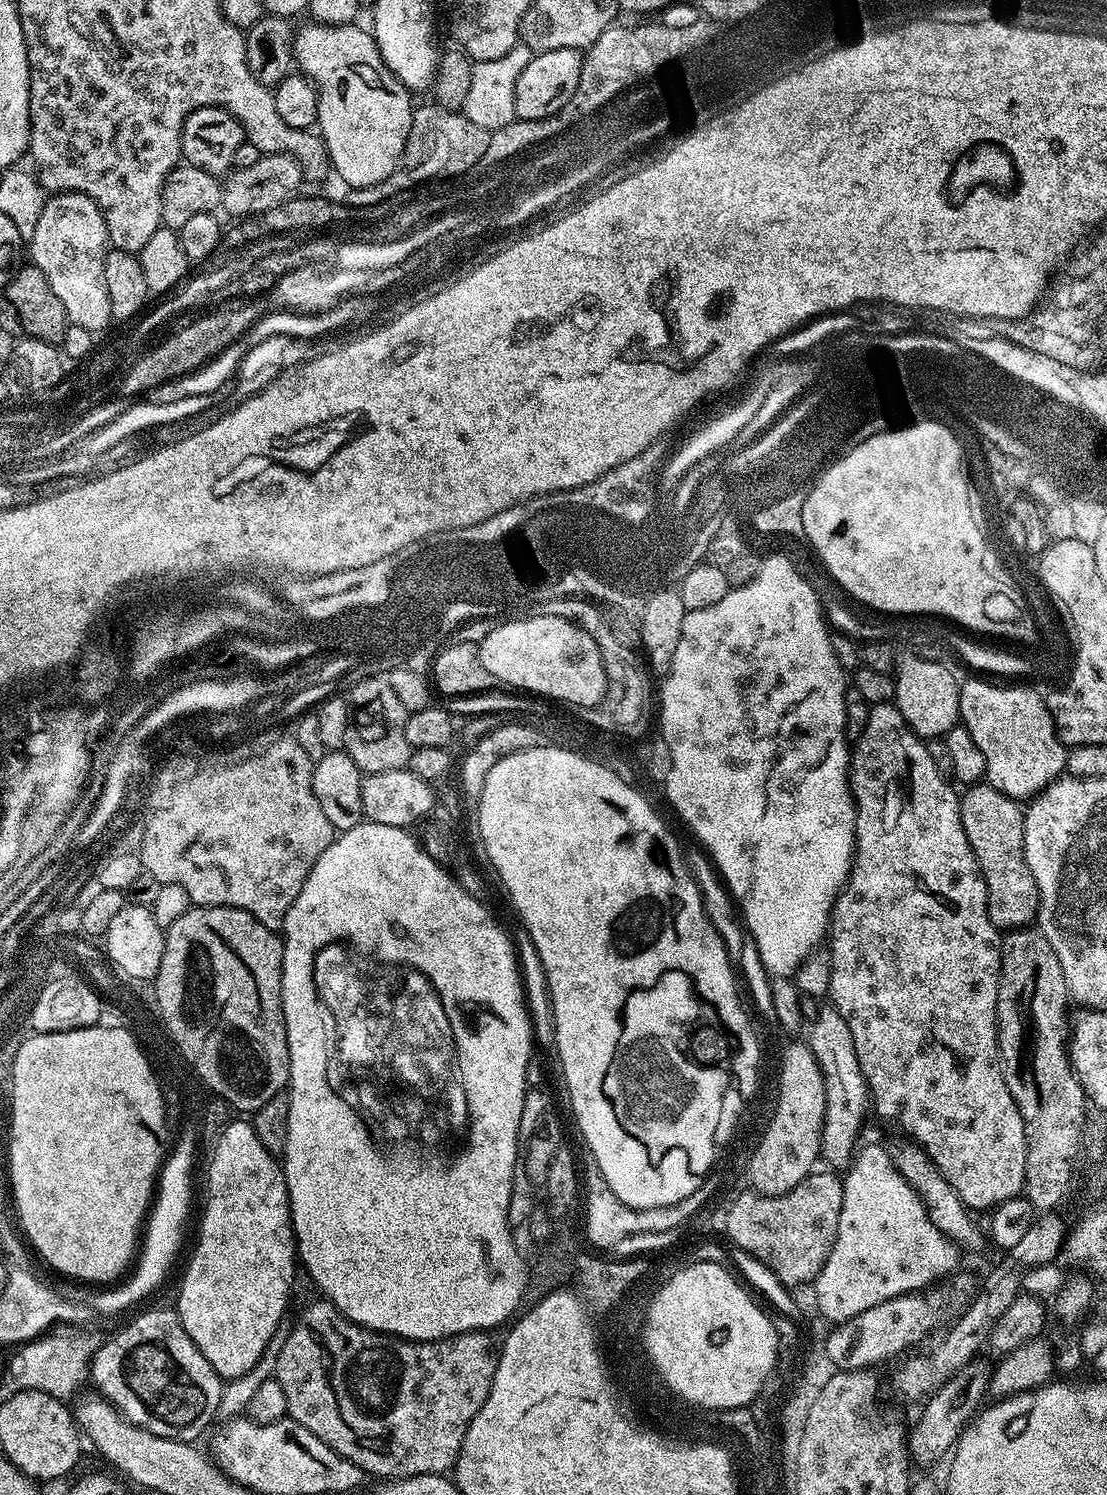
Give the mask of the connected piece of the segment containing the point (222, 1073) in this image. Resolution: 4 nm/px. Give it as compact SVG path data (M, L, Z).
M193 906L189 908L178 922L174 922L164 933L164 953L162 966L158 966L158 974L154 981L154 999L161 1007L162 1018L168 1019L176 1040L187 1053L188 1059L199 1069L201 1076L208 1080L209 1088L221 1097L225 1105L233 1104L240 1112L255 1114L270 1098L281 1095L285 1091L290 1070L290 1050L286 1042L286 1022L284 1021L284 1007L282 1006L282 970L284 969L284 941L273 929L262 926L258 918L251 916L246 910L237 908L209 908L207 906Z

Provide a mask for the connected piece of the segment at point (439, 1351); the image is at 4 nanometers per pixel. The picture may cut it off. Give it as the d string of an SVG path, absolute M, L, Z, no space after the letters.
M326 1298L313 1299L303 1309L304 1324L297 1323L292 1333L286 1339L282 1348L282 1354L278 1357L278 1364L274 1379L282 1386L286 1393L286 1406L288 1416L297 1420L310 1434L322 1438L330 1450L342 1454L350 1462L354 1462L369 1477L375 1478L399 1478L402 1476L417 1476L418 1474L447 1473L455 1465L460 1450L464 1447L466 1432L470 1422L482 1410L486 1398L492 1389L494 1374L496 1373L496 1361L498 1359L497 1345L492 1345L492 1340L487 1331L463 1332L457 1336L447 1336L445 1340L402 1340L398 1336L388 1336L385 1332L371 1332L368 1328L362 1328L352 1320L346 1319L336 1307Z

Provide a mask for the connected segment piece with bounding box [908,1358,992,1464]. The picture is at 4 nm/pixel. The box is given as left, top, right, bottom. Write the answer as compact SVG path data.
M982 1359L969 1361L923 1401L924 1409L921 1410L916 1425L910 1428L908 1438L908 1450L915 1463L917 1460L920 1464L932 1464L944 1455L945 1459L955 1449L961 1432L985 1403L992 1368Z

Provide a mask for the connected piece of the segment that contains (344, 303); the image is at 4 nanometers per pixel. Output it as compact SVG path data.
M349 296L343 299L339 304L329 309L327 312L314 313L312 315L303 315L294 311L275 311L256 321L252 327L238 337L233 344L221 347L212 360L203 364L197 372L191 372L188 376L180 376L176 380L168 380L162 386L154 386L154 390L146 393L147 403L165 404L166 402L178 402L182 398L190 398L198 394L207 392L219 393L220 387L228 379L237 375L241 362L246 358L246 354L254 346L266 342L272 336L291 336L293 338L324 338L332 333L335 328L345 328L347 324L356 324L360 322L363 316L368 316L374 310L374 304L371 299L365 296Z

